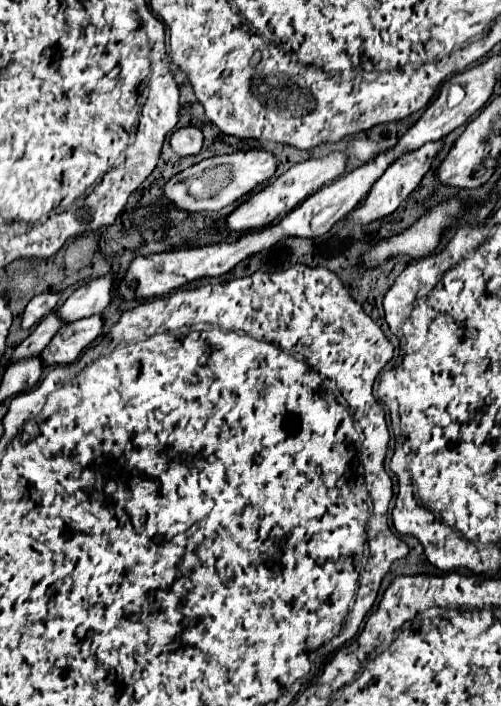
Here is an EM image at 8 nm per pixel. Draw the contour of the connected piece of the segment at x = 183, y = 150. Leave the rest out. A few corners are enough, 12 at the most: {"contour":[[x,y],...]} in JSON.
{"contour":[[201,128],[175,130],[169,144],[179,156],[199,154]]}

